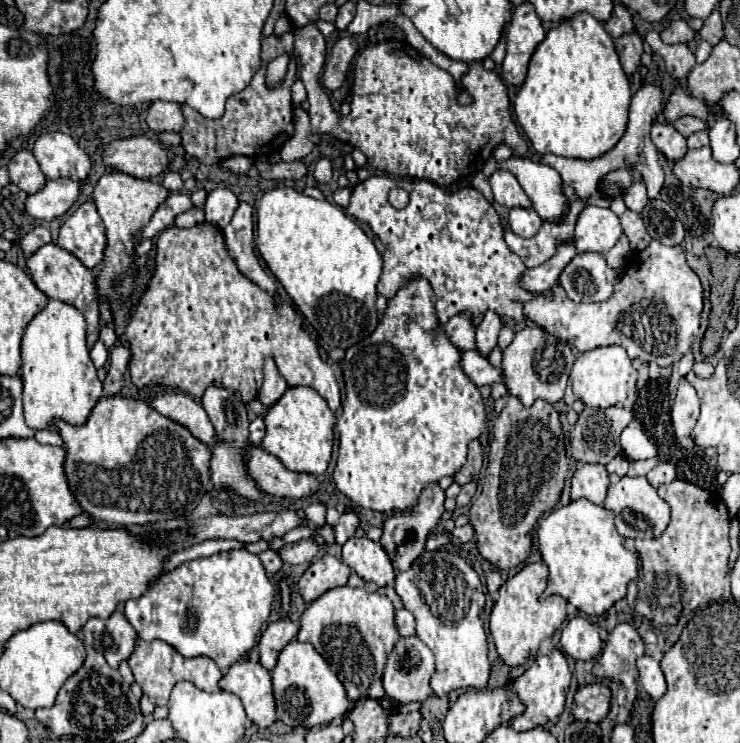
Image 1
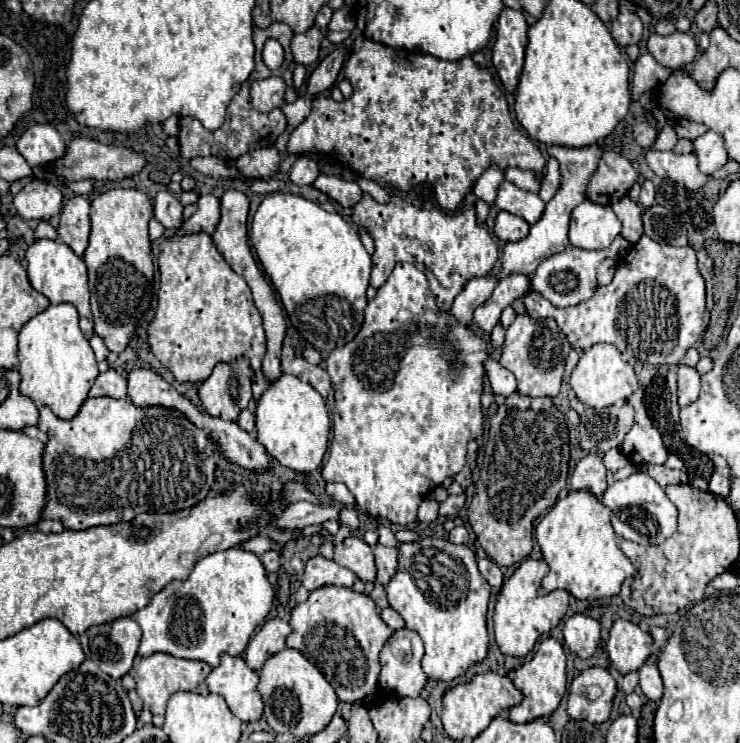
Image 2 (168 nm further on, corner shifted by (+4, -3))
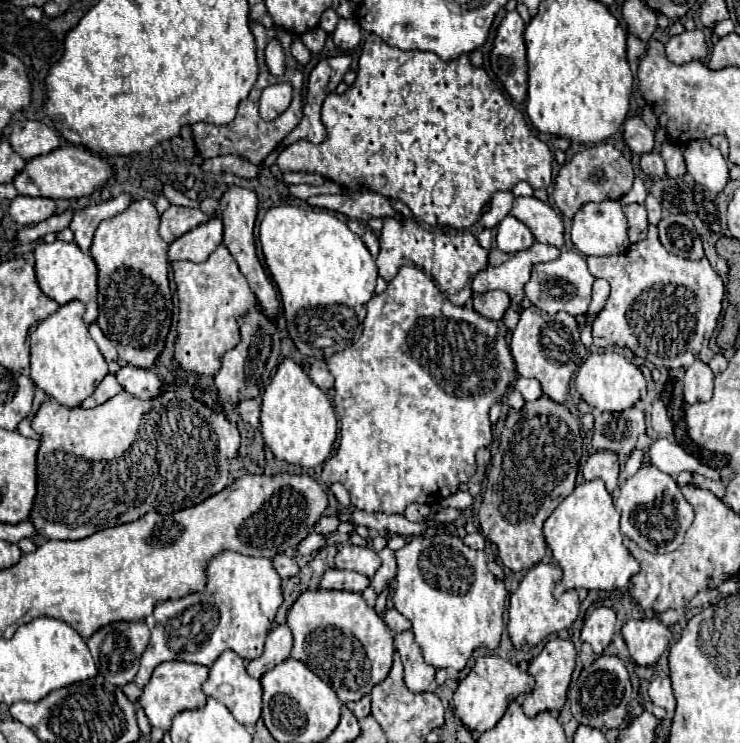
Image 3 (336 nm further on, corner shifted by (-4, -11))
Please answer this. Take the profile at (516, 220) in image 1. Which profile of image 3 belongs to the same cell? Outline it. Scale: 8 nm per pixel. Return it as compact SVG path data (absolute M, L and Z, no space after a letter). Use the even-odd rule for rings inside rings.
M508 215L508 217L498 225L496 243L498 243L498 249L500 249L500 251L514 255L514 253L518 253L518 251L524 251L524 249L532 247L534 235L532 235L532 231L530 231L522 221L518 221L516 217Z

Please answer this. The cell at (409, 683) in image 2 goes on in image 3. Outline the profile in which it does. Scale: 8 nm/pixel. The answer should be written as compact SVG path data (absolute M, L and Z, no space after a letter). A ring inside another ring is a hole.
M402 631L394 637L396 651L402 657L404 663L404 681L410 691L430 691L434 685L434 673L436 669L428 665L422 659L422 649L414 643L414 633L412 631Z

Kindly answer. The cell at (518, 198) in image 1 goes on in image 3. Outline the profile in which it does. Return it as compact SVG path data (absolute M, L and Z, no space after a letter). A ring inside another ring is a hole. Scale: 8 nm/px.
M516 197L510 213L532 231L536 241L554 245L558 249L564 245L562 219L548 203L536 197Z

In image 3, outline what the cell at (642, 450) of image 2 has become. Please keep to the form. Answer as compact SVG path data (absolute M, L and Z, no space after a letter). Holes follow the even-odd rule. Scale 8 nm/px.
M656 439L650 445L648 457L650 457L652 465L656 465L660 471L674 475L674 477L682 471L690 471L690 473L700 473L704 477L720 479L716 469L704 465L698 457L686 453L678 443L670 443L668 439Z

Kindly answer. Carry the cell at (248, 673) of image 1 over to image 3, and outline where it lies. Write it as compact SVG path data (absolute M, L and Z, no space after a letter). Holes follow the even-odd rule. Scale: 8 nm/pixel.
M232 649L224 651L214 665L208 669L208 679L202 685L202 691L206 693L206 697L214 697L216 701L224 703L230 713L234 715L236 721L240 721L242 725L254 725L260 719L262 713L262 685L258 679L250 677L246 673L244 667L244 659L240 655L236 655Z

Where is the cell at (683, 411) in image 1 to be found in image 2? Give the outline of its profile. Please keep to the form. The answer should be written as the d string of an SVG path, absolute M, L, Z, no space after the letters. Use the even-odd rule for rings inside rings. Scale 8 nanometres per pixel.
M680 365L678 369L678 405L686 407L698 399L700 391L700 375L694 367Z

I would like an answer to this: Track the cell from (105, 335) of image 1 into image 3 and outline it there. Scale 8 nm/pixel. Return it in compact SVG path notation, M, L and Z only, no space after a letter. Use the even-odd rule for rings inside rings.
M148 199L134 201L122 215L106 219L98 225L94 235L94 261L98 263L98 325L112 341L118 357L132 367L154 367L164 351L166 337L172 325L172 291L168 283L168 243L158 235L160 215Z

